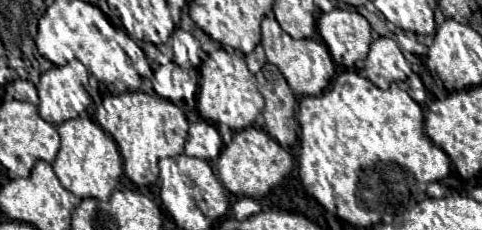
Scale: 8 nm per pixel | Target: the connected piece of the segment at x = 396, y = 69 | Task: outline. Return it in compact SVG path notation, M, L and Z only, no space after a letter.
M378 38L372 42L368 58L364 60L364 70L368 80L382 90L386 90L392 82L406 80L412 74L406 58L392 38Z

